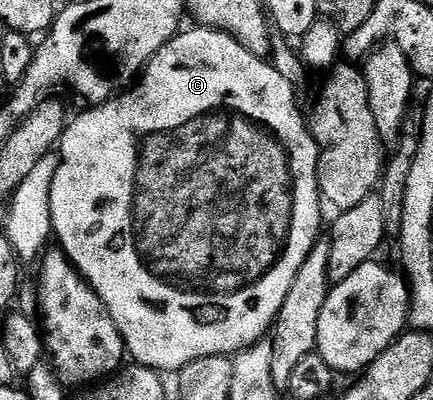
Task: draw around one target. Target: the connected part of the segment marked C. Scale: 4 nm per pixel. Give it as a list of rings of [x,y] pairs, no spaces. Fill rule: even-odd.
[[[194,26],[191,29],[191,32],[183,31],[175,36],[174,39],[168,41],[151,58],[150,63],[146,65],[141,73],[140,81],[142,80],[142,84],[135,83],[133,85],[135,88],[131,92],[123,91],[121,94],[107,100],[104,104],[87,107],[85,109],[87,112],[82,112],[75,120],[73,117],[69,121],[66,133],[63,134],[60,141],[60,159],[56,170],[56,178],[52,182],[52,194],[50,195],[50,209],[52,210],[52,222],[54,223],[53,235],[56,237],[57,243],[62,251],[65,252],[66,257],[74,263],[78,273],[92,286],[92,290],[96,290],[96,294],[102,299],[104,306],[108,306],[108,314],[112,314],[112,322],[116,322],[116,326],[120,330],[122,340],[126,344],[129,359],[135,365],[152,368],[159,374],[167,374],[166,372],[177,374],[181,372],[184,366],[209,356],[228,356],[233,358],[238,353],[261,341],[273,329],[274,320],[280,314],[280,306],[284,306],[284,298],[288,298],[288,290],[292,290],[292,282],[296,282],[296,274],[300,274],[300,266],[304,266],[304,258],[308,258],[312,246],[320,238],[321,232],[318,231],[322,228],[322,208],[324,209],[322,194],[318,190],[318,143],[314,140],[313,131],[308,127],[307,117],[305,120],[302,117],[301,110],[298,109],[297,99],[299,97],[296,95],[293,86],[284,80],[283,75],[277,73],[270,62],[267,62],[263,57],[253,56],[251,52],[244,50],[244,46],[240,46],[240,42],[233,40],[228,33],[220,32],[216,28],[204,28],[201,26]]]

